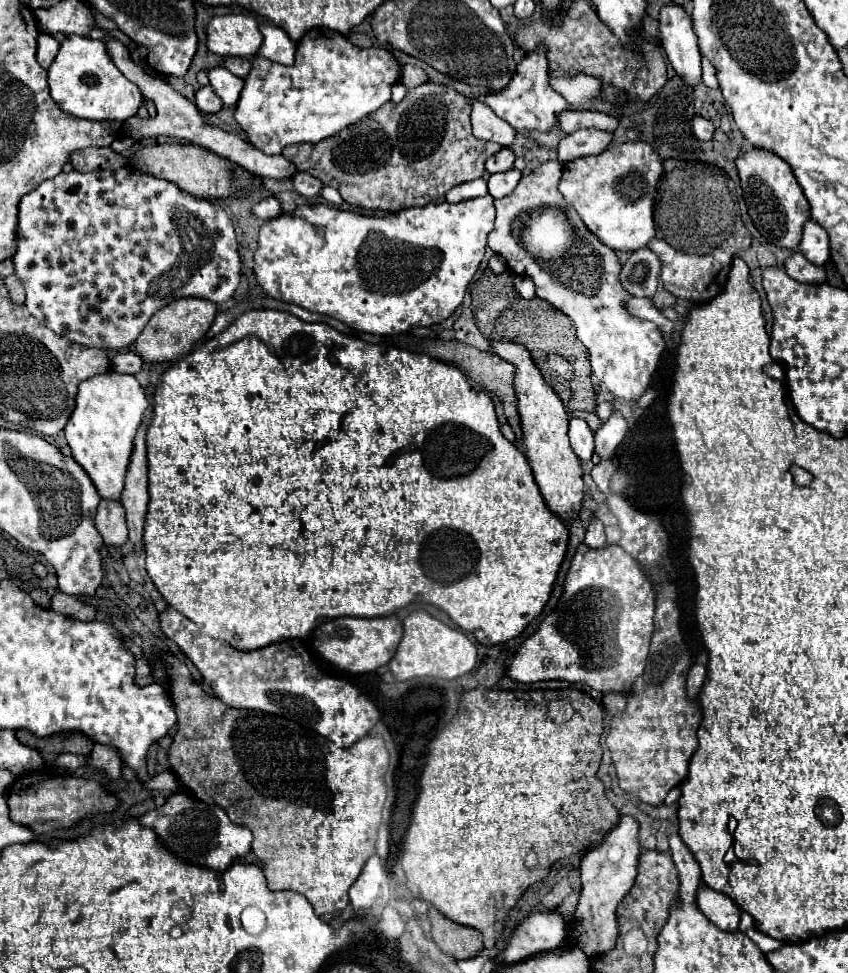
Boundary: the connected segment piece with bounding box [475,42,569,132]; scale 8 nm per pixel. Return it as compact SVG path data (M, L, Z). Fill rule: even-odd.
M537 44L531 52L523 56L523 60L517 66L515 78L501 90L493 94L479 94L477 100L485 102L501 120L505 120L515 132L527 132L527 130L539 130L539 132L551 132L559 124L559 116L569 110L569 104L551 90L547 84L547 44Z

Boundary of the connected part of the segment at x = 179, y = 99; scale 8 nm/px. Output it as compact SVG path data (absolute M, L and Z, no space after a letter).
M105 36L105 38L103 38L103 44L105 44L107 54L111 56L113 64L115 64L129 80L133 80L135 84L139 84L139 90L143 92L143 96L145 96L147 100L153 100L155 106L157 106L157 116L151 118L151 120L143 120L143 118L137 115L129 118L125 123L125 128L121 130L123 136L129 136L129 138L133 138L133 140L137 140L137 142L139 142L139 140L145 140L145 138L159 136L159 134L163 134L163 136L175 136L175 138L181 138L181 140L185 140L185 142L189 142L189 144L197 144L197 146L207 148L207 150L211 150L211 152L215 152L215 154L219 154L219 156L225 156L225 158L233 160L235 164L243 166L245 170L249 170L249 172L253 172L253 174L257 174L257 176L261 176L261 178L291 178L291 176L293 176L295 166L293 166L289 160L285 160L283 156L267 156L267 154L259 152L257 148L251 148L251 144L247 144L247 142L241 140L239 136L229 134L229 132L225 132L225 130L221 130L221 128L217 128L217 126L205 124L203 118L201 118L201 112L197 110L197 106L195 106L193 102L189 102L187 98L183 98L179 92L175 92L175 90L173 90L169 84L165 84L161 78L153 78L153 76L145 74L143 66L141 66L141 64L135 64L135 62L131 60L129 50L127 50L127 46L125 46L121 40L117 40L117 38L113 38L113 36Z

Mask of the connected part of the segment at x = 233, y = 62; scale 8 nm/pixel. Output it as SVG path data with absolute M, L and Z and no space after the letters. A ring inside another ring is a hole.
M225 58L223 66L239 78L245 78L251 72L251 62L247 58Z

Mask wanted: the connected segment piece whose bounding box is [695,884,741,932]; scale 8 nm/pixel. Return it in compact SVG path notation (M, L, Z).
M699 884L695 892L695 902L697 908L721 930L729 930L729 932L737 930L741 910L739 906L733 904L733 900L729 900L721 892L715 892L711 888L705 888L705 884Z

